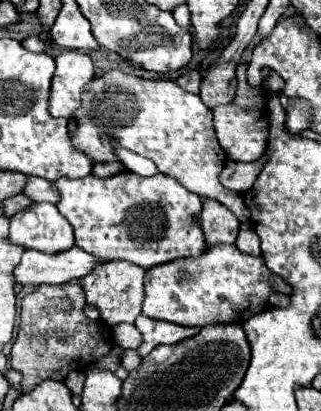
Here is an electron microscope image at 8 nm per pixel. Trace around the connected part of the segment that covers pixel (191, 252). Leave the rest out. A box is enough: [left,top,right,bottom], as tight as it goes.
[54,172,208,268]

